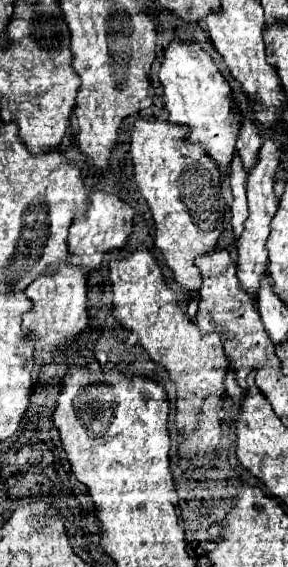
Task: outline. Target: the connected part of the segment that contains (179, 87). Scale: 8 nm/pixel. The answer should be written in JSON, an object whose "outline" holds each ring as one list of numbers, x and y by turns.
{"outline":[[174,39,160,67,160,83,164,87,164,105,168,109,168,121,190,127,190,141,204,143,204,149,220,163,222,175,230,173,230,161,234,155,234,143,238,135,240,117,234,111,232,89,224,75,218,71,212,57,192,39]]}

